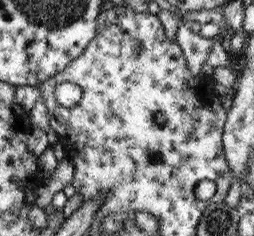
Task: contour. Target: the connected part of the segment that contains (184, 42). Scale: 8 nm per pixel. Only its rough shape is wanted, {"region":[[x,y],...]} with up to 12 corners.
{"region":[[179,24],[176,43],[194,76],[201,75],[216,37],[206,39]]}

